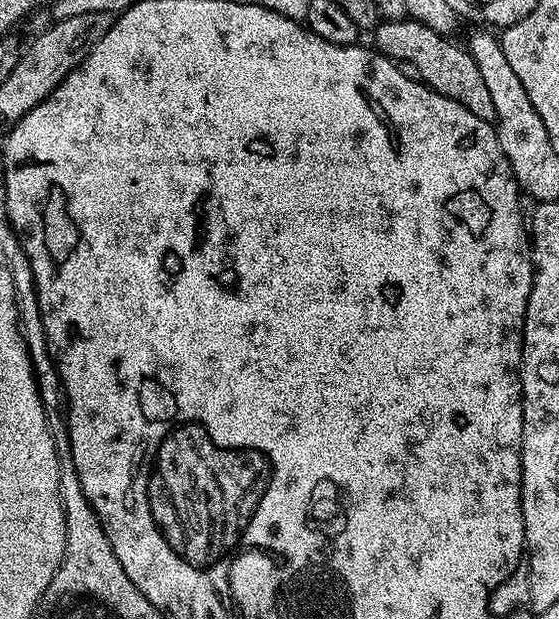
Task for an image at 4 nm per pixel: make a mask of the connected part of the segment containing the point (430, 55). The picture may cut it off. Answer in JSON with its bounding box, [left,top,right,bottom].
[373,19,496,121]

